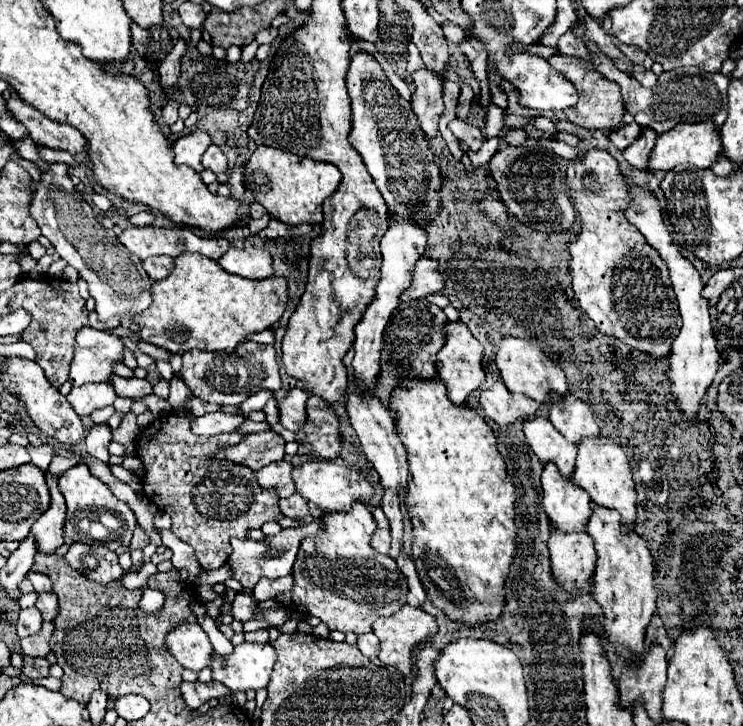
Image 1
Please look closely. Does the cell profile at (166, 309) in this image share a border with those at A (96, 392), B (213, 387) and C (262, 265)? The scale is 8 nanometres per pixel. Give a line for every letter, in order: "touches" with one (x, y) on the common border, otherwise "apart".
A: apart
B: touches (202, 350)
C: touches (240, 275)

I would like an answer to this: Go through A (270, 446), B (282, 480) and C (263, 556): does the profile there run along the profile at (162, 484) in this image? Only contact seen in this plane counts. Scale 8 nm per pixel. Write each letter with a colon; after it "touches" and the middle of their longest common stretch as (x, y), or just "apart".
A: touches (228, 460)
B: touches (265, 487)
C: touches (231, 547)

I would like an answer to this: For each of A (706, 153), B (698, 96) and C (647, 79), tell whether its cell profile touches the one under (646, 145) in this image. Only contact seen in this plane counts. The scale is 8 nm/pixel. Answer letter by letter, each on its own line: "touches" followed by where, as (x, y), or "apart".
A: touches (650, 152)
B: touches (652, 129)
C: apart

